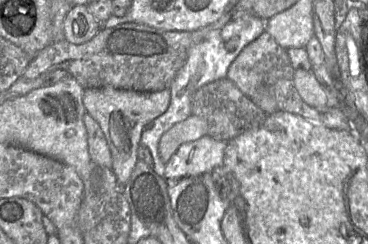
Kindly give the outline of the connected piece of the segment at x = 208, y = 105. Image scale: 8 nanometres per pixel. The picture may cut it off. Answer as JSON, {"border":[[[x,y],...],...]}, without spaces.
{"border":[[[227,77],[205,84],[196,90],[191,99],[191,111],[192,115],[206,119],[208,136],[223,141],[229,141],[259,127],[268,116]]]}

